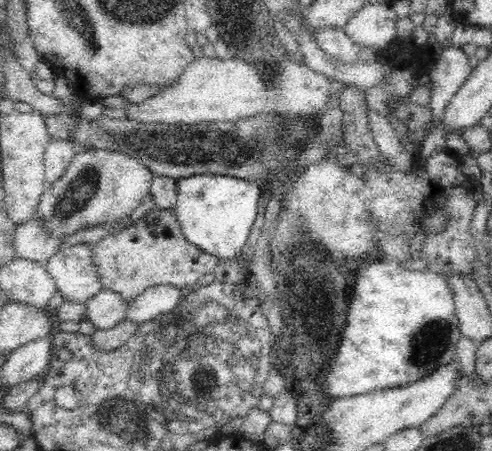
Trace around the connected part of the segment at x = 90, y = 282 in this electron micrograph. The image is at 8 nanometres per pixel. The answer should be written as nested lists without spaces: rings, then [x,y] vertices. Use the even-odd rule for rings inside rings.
[[[92,244],[60,250],[45,262],[56,288],[68,302],[86,302],[103,289],[93,263]]]

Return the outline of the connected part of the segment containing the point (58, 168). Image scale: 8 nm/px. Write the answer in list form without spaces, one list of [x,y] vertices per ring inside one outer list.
[[[50,139],[43,156],[46,186],[56,182],[67,171],[76,154],[72,143],[68,139]]]

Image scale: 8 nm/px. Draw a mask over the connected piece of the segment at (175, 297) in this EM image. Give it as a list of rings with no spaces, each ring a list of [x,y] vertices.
[[[162,284],[147,288],[127,304],[125,320],[139,327],[161,314],[174,310],[186,293],[187,290],[172,285]]]

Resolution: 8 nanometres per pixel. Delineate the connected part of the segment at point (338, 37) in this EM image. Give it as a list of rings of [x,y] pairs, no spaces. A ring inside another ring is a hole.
[[[340,28],[315,29],[311,32],[313,39],[316,41],[326,54],[345,62],[346,64],[354,64],[358,61],[361,46],[356,44],[345,32]]]

